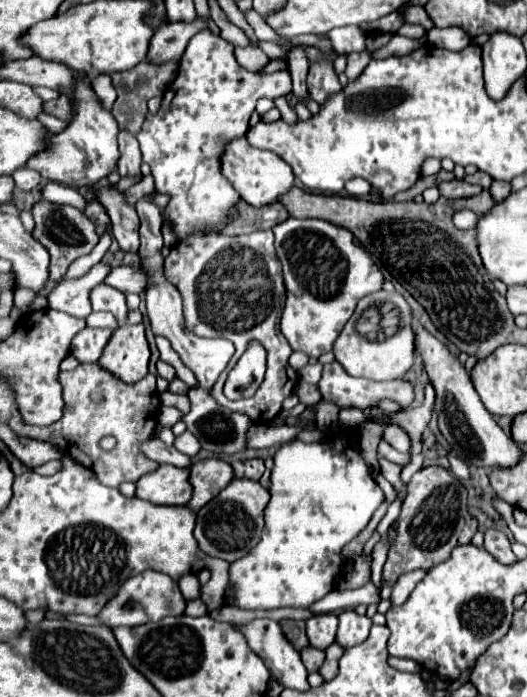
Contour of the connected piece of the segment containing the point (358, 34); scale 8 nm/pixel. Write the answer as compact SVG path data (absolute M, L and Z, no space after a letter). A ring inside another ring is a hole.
M357 25L334 28L327 35L332 42L333 50L339 54L362 52L366 48L366 35Z

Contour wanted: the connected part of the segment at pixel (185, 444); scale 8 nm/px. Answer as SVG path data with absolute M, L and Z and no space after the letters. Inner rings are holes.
M188 430L184 432L184 434L180 434L180 436L176 436L176 440L174 440L174 446L182 452L182 454L186 454L186 456L196 456L198 454L198 450L200 450L200 442L194 438L194 434L190 434Z

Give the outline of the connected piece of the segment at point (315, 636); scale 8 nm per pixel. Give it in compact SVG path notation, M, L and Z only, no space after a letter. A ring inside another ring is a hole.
M316 614L306 620L306 636L310 640L310 646L318 650L326 650L334 642L338 618L336 614Z

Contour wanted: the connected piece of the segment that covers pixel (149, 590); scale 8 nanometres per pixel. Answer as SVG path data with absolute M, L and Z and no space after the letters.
M144 570L142 574L136 574L124 582L120 592L106 604L106 608L102 610L102 614L98 614L98 618L110 628L142 626L146 622L158 622L160 618L166 618L166 616L184 614L184 610L186 610L186 598L182 596L178 584L162 572Z

